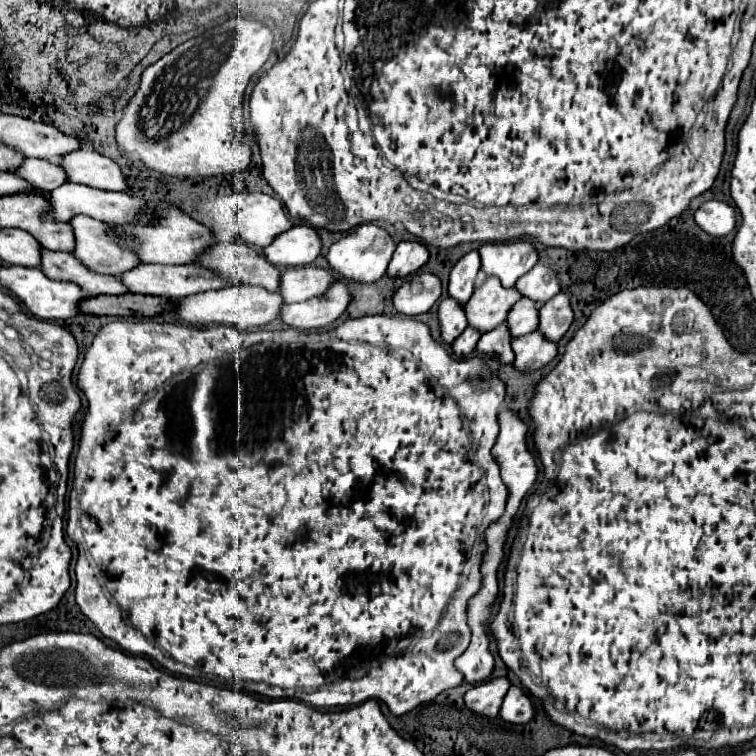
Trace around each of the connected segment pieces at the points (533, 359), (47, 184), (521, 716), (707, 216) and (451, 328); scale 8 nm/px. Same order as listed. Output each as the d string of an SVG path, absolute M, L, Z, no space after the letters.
M538 331L530 335L522 335L512 339L512 351L514 351L514 369L520 373L536 371L544 365L548 365L556 357L556 343L550 343L542 339Z
M26 157L22 161L22 167L18 167L18 171L12 171L14 175L22 175L22 179L26 179L30 185L44 189L44 191L52 191L56 187L60 187L62 183L66 183L66 173L46 161L46 159L30 159Z
M510 687L504 701L502 701L502 707L500 707L500 717L506 721L506 723L514 723L514 725L522 725L522 723L528 723L534 715L534 707L532 707L532 701L530 697L520 689L520 687Z
M706 201L696 209L694 223L712 237L728 235L736 227L734 207L722 201Z
M446 297L438 307L438 323L440 323L440 335L446 343L452 343L468 325L464 307L458 305L452 297Z

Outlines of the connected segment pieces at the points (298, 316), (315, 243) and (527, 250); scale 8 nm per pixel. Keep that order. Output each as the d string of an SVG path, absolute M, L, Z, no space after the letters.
M334 283L326 295L318 299L308 299L294 305L280 307L280 319L286 327L308 331L308 329L322 329L334 323L350 303L350 293L344 283Z
M294 225L290 231L276 235L262 251L276 267L302 267L310 265L318 257L320 239L316 229L308 225Z
M486 243L478 249L482 259L482 271L494 275L502 281L504 287L514 287L514 283L528 273L536 261L536 249L530 243Z

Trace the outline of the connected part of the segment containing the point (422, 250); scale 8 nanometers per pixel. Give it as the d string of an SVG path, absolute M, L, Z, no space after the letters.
M402 241L398 243L392 261L388 265L386 275L394 279L408 277L416 273L428 261L428 249L418 241Z

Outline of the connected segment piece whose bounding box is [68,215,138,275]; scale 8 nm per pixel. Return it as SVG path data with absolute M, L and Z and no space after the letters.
M74 215L68 223L76 239L72 255L80 263L86 263L90 271L120 275L138 265L138 257L112 239L112 229L106 223L86 215Z

